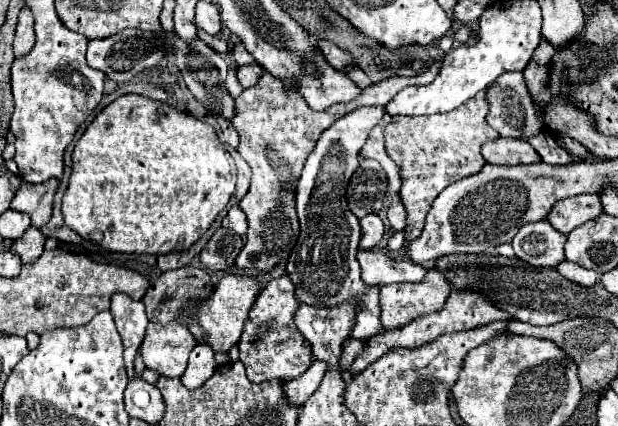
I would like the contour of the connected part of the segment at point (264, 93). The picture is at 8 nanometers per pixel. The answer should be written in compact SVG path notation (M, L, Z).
M435 63L427 71L421 71L413 77L389 77L377 85L363 89L361 95L353 101L345 105L335 105L325 111L313 111L295 89L287 91L289 81L283 81L267 71L261 75L257 85L243 89L243 93L235 99L235 115L231 119L231 125L237 129L241 139L237 153L251 167L249 191L239 201L241 211L247 215L249 231L247 243L239 253L235 265L239 269L269 271L289 257L299 237L299 219L295 213L297 181L301 177L307 155L313 151L319 135L325 129L329 129L337 119L355 111L357 107L387 105L395 97L395 93L407 85L431 83L433 77L437 77L437 67L441 67L441 63Z

